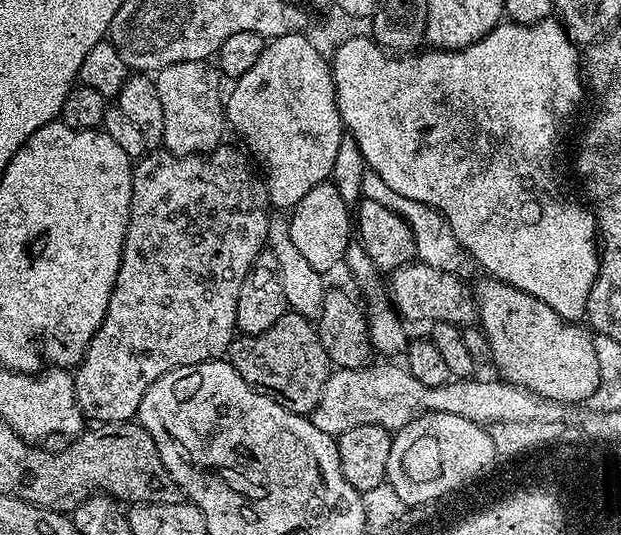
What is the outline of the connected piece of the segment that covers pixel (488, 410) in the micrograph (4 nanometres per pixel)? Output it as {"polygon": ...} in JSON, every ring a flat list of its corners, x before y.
{"polygon":[[394,361,378,362,360,369,331,370,324,393,320,393,320,401,312,413,316,429,337,437,348,429,356,429,356,425,380,425,396,433,427,411,456,413,483,425,498,421,528,421,526,405,482,399,482,387,476,387,476,377,454,379,444,385,429,387,424,381,416,381,405,366,398,364,397,367]]}

